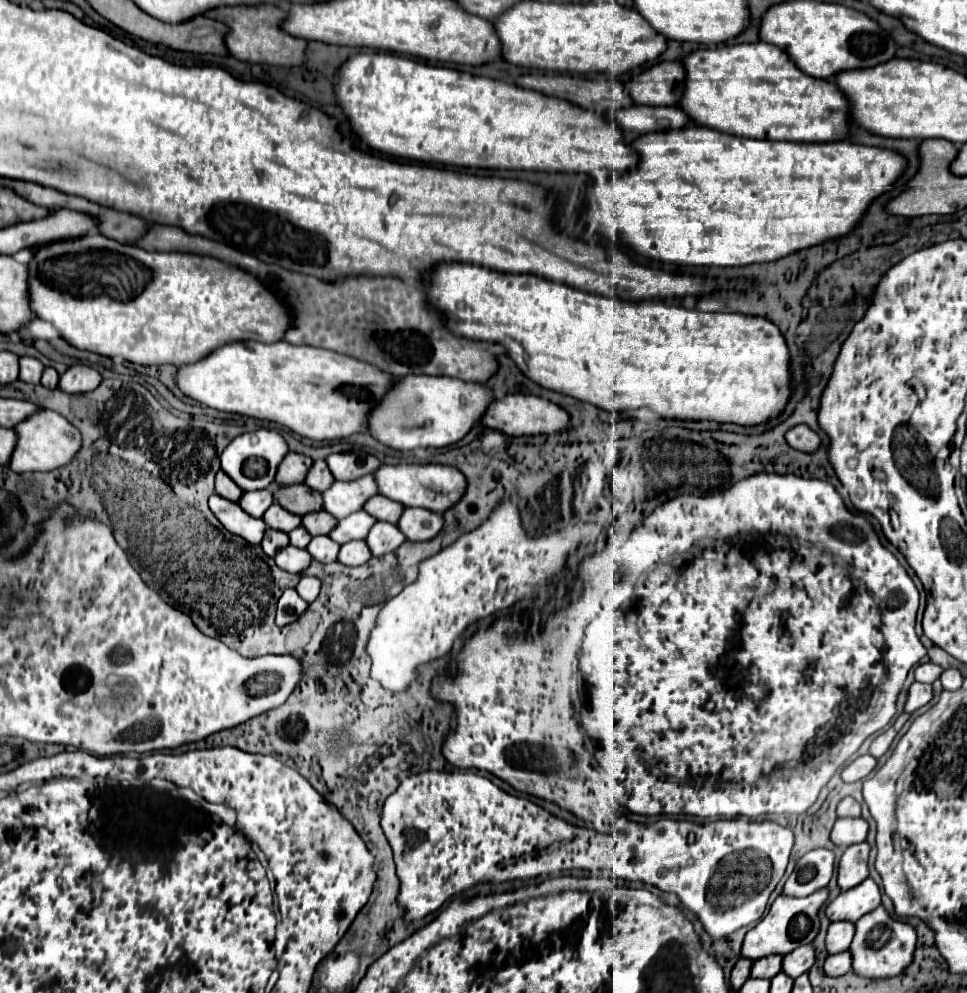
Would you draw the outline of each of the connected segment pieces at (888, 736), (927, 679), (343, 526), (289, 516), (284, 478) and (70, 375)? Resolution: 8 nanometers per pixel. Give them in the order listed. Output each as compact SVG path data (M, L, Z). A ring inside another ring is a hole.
M901 713L899 717L897 717L897 721L887 729L887 731L883 731L883 733L879 733L875 739L873 739L873 743L871 743L871 747L869 747L869 753L873 755L873 757L881 757L887 749L889 749L889 745L891 745L891 741L893 741L893 737L901 731L901 727L903 727L903 723L909 719L909 715L907 713Z
M921 663L915 667L915 679L921 683L933 683L941 675L941 667L935 663Z
M355 511L353 515L347 515L345 519L339 519L337 525L333 527L333 531L329 533L329 537L333 541L337 541L339 545L347 543L347 541L353 541L353 539L365 539L371 525L375 523L377 519L371 517L369 513L365 511Z
M273 503L269 507L269 511L263 515L263 521L271 527L271 529L277 529L277 531L283 531L283 533L289 533L293 531L295 527L301 525L301 517L295 515L295 513L289 513L287 509L283 509L281 505Z
M289 451L283 459L283 463L279 465L275 483L279 485L293 485L293 483L303 483L309 467L313 465L313 459L295 451Z
M73 365L69 367L61 379L59 379L59 389L65 393L89 393L93 389L97 389L97 385L101 383L101 375L85 365Z

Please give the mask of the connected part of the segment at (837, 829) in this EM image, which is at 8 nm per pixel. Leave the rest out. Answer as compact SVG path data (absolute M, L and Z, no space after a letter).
M863 817L837 819L833 825L833 831L831 831L831 841L839 847L849 847L849 845L865 841L867 829L869 829L869 825Z

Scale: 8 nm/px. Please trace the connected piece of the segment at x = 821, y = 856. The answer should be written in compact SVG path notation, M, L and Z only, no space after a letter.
M813 849L805 853L797 861L795 871L785 881L781 895L807 897L813 891L825 887L833 875L833 863L835 863L835 857L827 849Z

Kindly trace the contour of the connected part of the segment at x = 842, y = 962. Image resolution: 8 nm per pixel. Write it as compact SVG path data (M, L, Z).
M845 951L845 953L835 953L835 955L829 955L825 959L825 965L823 965L823 971L831 977L839 977L839 975L845 975L851 971L851 955Z

